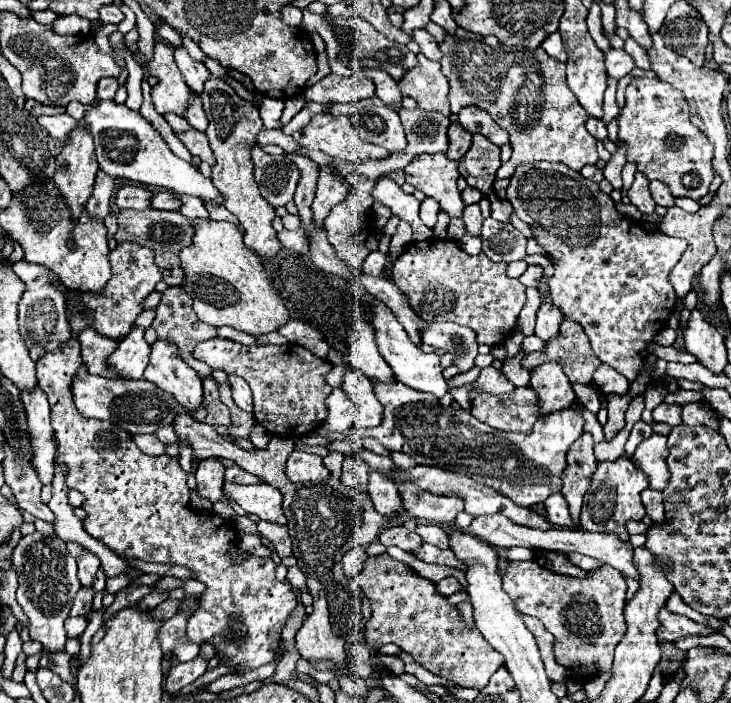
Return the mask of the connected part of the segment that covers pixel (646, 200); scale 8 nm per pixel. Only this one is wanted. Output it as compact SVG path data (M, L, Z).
M635 173L635 181L633 185L629 187L627 191L627 197L629 201L643 213L643 215L651 215L655 211L655 201L651 199L651 193L649 193L649 181L643 173Z

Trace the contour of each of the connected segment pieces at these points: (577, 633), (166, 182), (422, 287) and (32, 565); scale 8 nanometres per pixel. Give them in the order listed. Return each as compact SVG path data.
M511 561L503 577L503 589L507 591L507 595L521 613L539 619L547 627L547 631L555 635L555 657L561 665L569 669L569 677L589 679L611 669L615 645L623 639L627 629L623 617L627 581L621 573L617 573L617 569L601 565L597 569L591 569L585 577L569 577L557 575L541 565L535 565L533 561Z
M101 101L95 109L85 113L85 123L93 133L99 167L107 175L125 177L151 187L165 187L175 193L195 195L203 199L203 203L223 205L225 197L217 191L213 181L189 161L179 159L163 141L163 137L141 117L141 113L131 111L127 105L117 105L115 101Z
M415 241L393 265L393 281L407 293L409 305L423 321L453 321L477 333L477 341L489 347L503 343L515 329L517 315L525 305L525 287L507 275L505 263L493 263L485 253L469 255L457 241Z
M35 531L17 543L11 561L19 575L17 601L29 619L31 639L41 641L51 653L65 653L67 633L63 623L73 605L73 597L81 587L77 581L77 563L67 555L65 541L61 541L57 535L43 535Z

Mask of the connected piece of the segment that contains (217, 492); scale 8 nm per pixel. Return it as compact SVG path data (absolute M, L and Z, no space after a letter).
M217 457L201 459L197 465L197 491L201 497L209 501L219 501L223 497L223 483L225 483L225 465Z

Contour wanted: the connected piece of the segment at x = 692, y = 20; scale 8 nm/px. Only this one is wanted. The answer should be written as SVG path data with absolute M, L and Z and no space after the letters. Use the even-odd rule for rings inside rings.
M673 3L667 11L665 23L659 29L665 45L675 53L689 57L689 61L697 67L705 63L705 47L707 47L707 25L701 15L687 3Z

